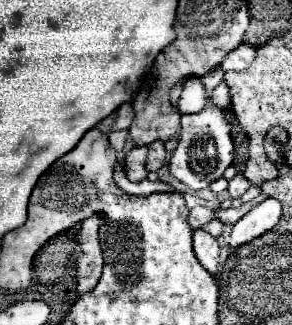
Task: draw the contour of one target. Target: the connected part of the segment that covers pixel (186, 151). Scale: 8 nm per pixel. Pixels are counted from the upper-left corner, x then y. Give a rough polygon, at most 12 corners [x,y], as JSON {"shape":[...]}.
{"shape":[[217,65],[201,77],[207,103],[181,115],[171,175],[195,191],[223,177],[235,147],[211,101]]}

